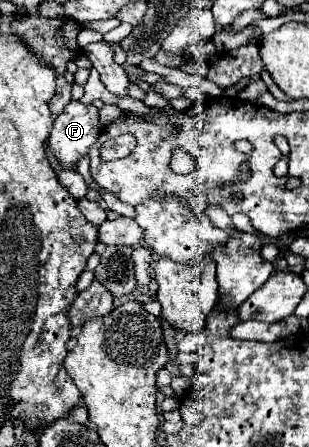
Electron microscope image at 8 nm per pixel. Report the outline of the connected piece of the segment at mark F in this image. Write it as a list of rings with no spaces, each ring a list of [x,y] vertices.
[[[70,100],[54,120],[48,146],[66,168],[76,170],[76,162],[88,154],[88,148],[96,142],[98,134],[98,110],[92,104]]]

